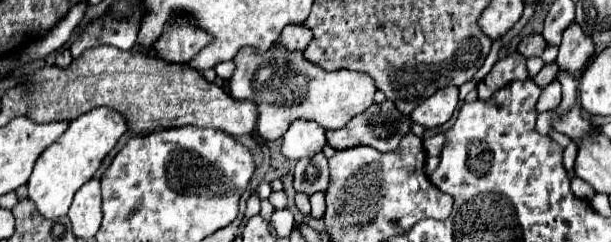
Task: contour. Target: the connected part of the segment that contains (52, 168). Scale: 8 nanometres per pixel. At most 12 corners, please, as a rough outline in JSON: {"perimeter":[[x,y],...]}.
{"perimeter":[[94,108],[36,160],[28,200],[50,220],[116,146],[126,122]]}

